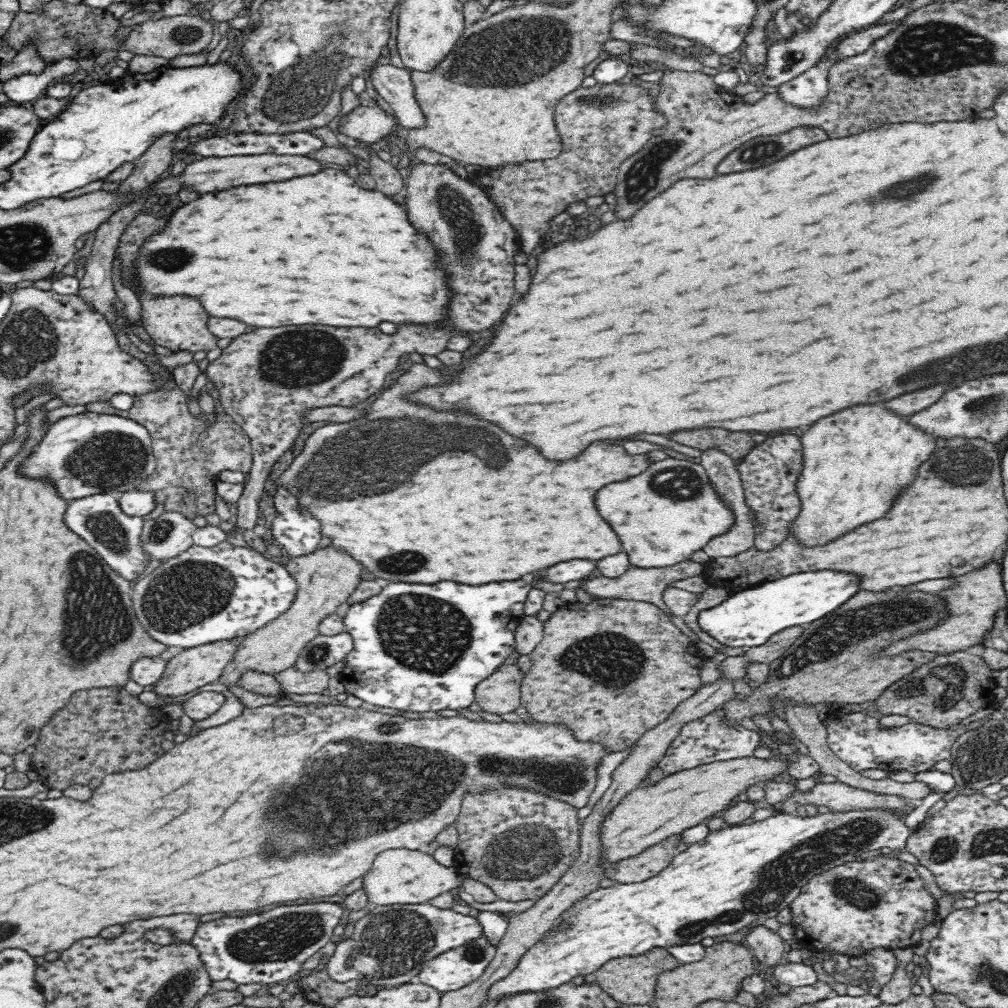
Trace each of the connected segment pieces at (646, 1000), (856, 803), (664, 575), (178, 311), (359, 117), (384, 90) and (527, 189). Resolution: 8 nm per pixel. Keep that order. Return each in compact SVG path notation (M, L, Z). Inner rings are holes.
M656 947L638 956L612 959L596 972L597 983L606 995L626 1006L652 1004L658 975L676 968L680 964L665 948Z
M840 781L818 783L811 791L812 792L808 792L808 794L801 794L801 792L796 790L794 796L792 796L790 800L786 800L786 802L779 804L778 807L789 814L795 813L800 805L825 806L832 813L855 810L882 810L890 811L890 813L894 813L894 815L898 815L898 817L904 819L919 803L917 800L912 801L896 795L874 793L870 792L870 790L864 790L863 788L856 788L854 786L847 788L847 784Z
M686 560L682 563L663 568L638 568L631 566L622 576L608 578L607 576L601 575L594 578L594 580L586 582L586 584L584 584L584 590L588 595L596 599L612 598L650 602L655 604L658 608L661 608L666 616L671 618L674 614L670 608L668 608L667 604L663 602L663 592L667 587L670 587L671 584L684 580L684 578L701 576L702 572L704 572L704 568L704 564L698 564L698 562L692 560Z
M144 296L142 300L142 320L140 325L144 327L154 344L169 348L173 353L184 352L192 354L200 351L208 352L216 347L217 338L210 334L206 328L208 314L194 298L154 298Z
M360 106L347 114L340 114L329 126L344 136L363 142L376 142L384 136L394 136L398 130L402 130L390 114L380 108L368 106Z
M382 63L367 69L375 90L388 102L402 127L422 128L424 115L414 96L411 72Z
M614 83L596 85L592 88L577 88L572 94L564 96L554 112L554 124L560 135L562 152L553 159L504 164L498 168L482 168L472 176L468 174L468 183L474 183L482 189L488 199L496 205L502 216L518 231L522 252L530 254L538 246L540 238L551 228L553 219L566 212L569 204L586 200L589 196L605 196L613 192L619 176L620 165L633 154L645 147L653 137L652 130L664 128L666 118L655 112L655 104L650 100L650 92L640 85Z

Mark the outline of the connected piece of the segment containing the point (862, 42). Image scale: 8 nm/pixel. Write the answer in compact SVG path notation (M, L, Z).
M893 21L892 23L877 27L867 27L861 31L850 33L848 36L842 38L836 48L834 48L834 52L838 59L846 59L860 55L872 45L874 40L886 36L886 32L892 30L892 28L896 28L896 26L898 26L898 21Z

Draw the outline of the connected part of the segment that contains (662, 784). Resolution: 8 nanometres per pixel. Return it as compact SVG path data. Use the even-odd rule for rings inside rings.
M754 755L703 764L664 777L649 787L636 787L622 799L601 826L604 870L618 860L636 856L662 840L679 835L686 828L700 824L720 810L726 810L748 787L777 780L784 775L794 757L758 758Z

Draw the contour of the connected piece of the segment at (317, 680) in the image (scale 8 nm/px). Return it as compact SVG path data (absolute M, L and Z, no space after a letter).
M294 667L273 674L281 684L284 693L290 694L320 694L328 688L330 675L326 671L300 672Z

